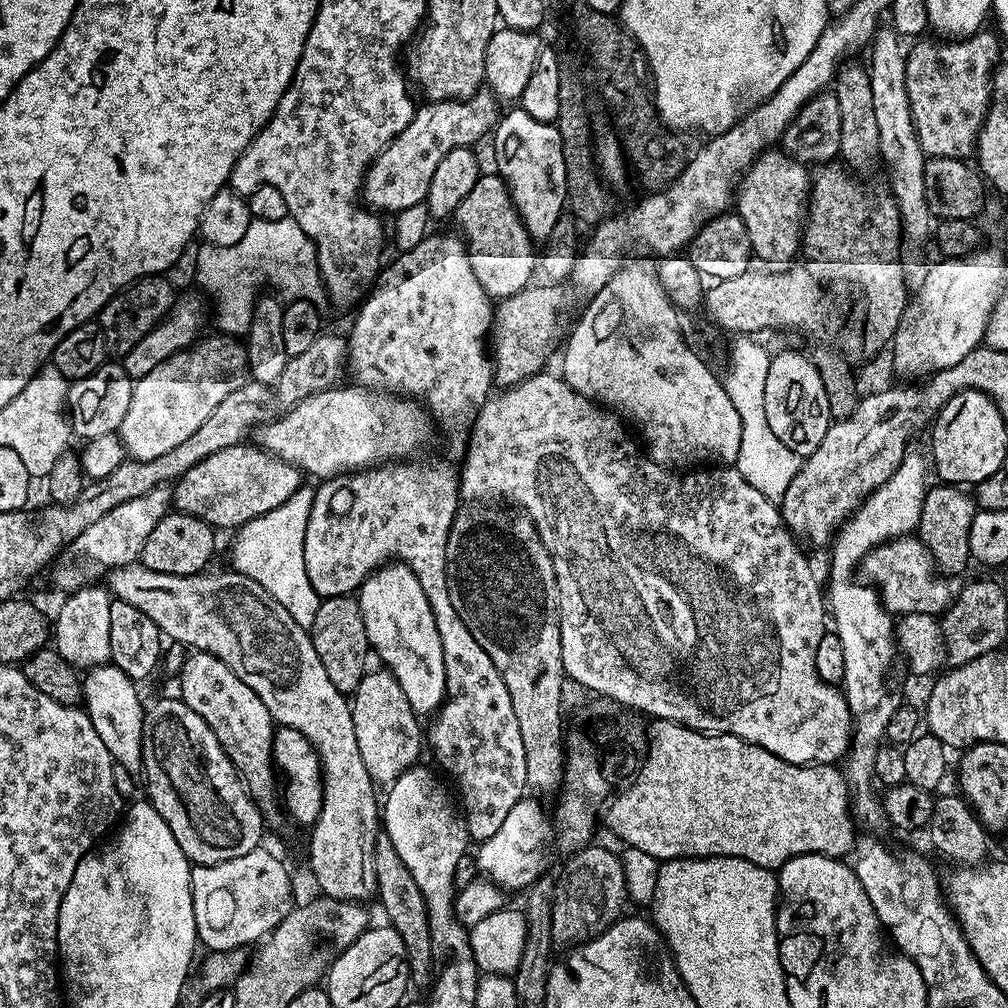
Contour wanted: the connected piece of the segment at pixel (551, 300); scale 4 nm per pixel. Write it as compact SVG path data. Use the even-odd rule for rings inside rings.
M529 286L514 294L510 298L499 301L495 305L492 317L492 331L490 333L490 359L492 361L492 375L495 383L501 389L514 388L531 376L537 376L545 371L548 359L556 348L556 339L560 336L560 315L564 312L563 287L535 288Z

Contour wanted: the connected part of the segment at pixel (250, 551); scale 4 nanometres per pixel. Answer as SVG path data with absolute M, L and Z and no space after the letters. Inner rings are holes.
M302 484L282 506L251 519L235 531L230 556L233 569L258 582L289 611L300 626L311 629L321 597L310 584L305 566L305 534L316 488Z

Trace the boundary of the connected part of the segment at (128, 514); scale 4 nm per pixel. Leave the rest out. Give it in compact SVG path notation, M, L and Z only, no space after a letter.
M168 486L150 490L150 494L142 494L142 498L130 498L130 502L114 506L110 514L102 514L94 526L86 526L86 530L82 530L82 534L72 541L70 552L92 568L111 570L135 564L142 554L142 546L146 546L146 538L150 538L150 530L158 526L160 519L168 515L172 507L172 488Z

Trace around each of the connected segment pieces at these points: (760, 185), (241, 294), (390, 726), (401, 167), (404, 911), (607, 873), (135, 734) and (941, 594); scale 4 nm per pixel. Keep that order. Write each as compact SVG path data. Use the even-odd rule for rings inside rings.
M765 150L752 161L734 192L734 208L746 226L752 251L772 266L797 259L802 248L802 225L810 191L810 172L783 150Z
M291 216L282 218L282 222L253 220L250 230L246 230L246 235L234 242L234 246L201 243L199 247L196 252L196 280L202 291L212 295L216 303L216 324L221 328L217 329L225 337L247 337L252 307L261 291L260 284L268 283L273 288L269 289L284 302L309 300L317 306L325 303L326 293L318 270L316 247Z
M384 668L365 673L352 694L351 705L354 734L358 739L358 750L361 751L367 773L375 783L390 784L419 761L417 758L421 750L424 750L424 732L420 718L392 673Z
M487 90L475 92L468 100L421 103L406 130L395 136L368 165L362 189L363 203L380 214L397 214L410 206L422 204L438 162L442 162L450 150L472 148L484 135L485 139L498 123L496 107L496 95Z
M387 834L376 837L374 846L374 876L376 878L376 896L384 907L384 916L391 928L402 938L402 946L406 946L408 955L408 971L413 985L424 984L433 975L432 960L432 931L428 921L428 907L422 898L422 890L418 890L418 882L414 882L414 874L406 870L398 850L394 850L394 842L390 842ZM432 972L432 973L431 973Z
M597 842L589 843L587 848L580 848L571 853L556 876L552 889L552 943L575 946L586 940L600 936L611 924L621 919L628 900L624 862L608 848Z
M111 662L87 669L82 681L83 703L88 717L90 722L94 722L94 730L98 730L98 738L102 738L106 750L110 750L113 765L121 769L124 767L128 772L139 773L144 767L142 738L146 708L140 705L140 696L136 693L137 681L122 674L122 670L118 670Z
M915 534L897 536L895 540L887 540L884 544L871 548L864 555L862 572L873 580L871 583L884 609L897 617L906 614L930 614L939 617L952 605L953 598L960 593L962 587L961 581L956 581L959 579L938 571L932 562L932 556Z

